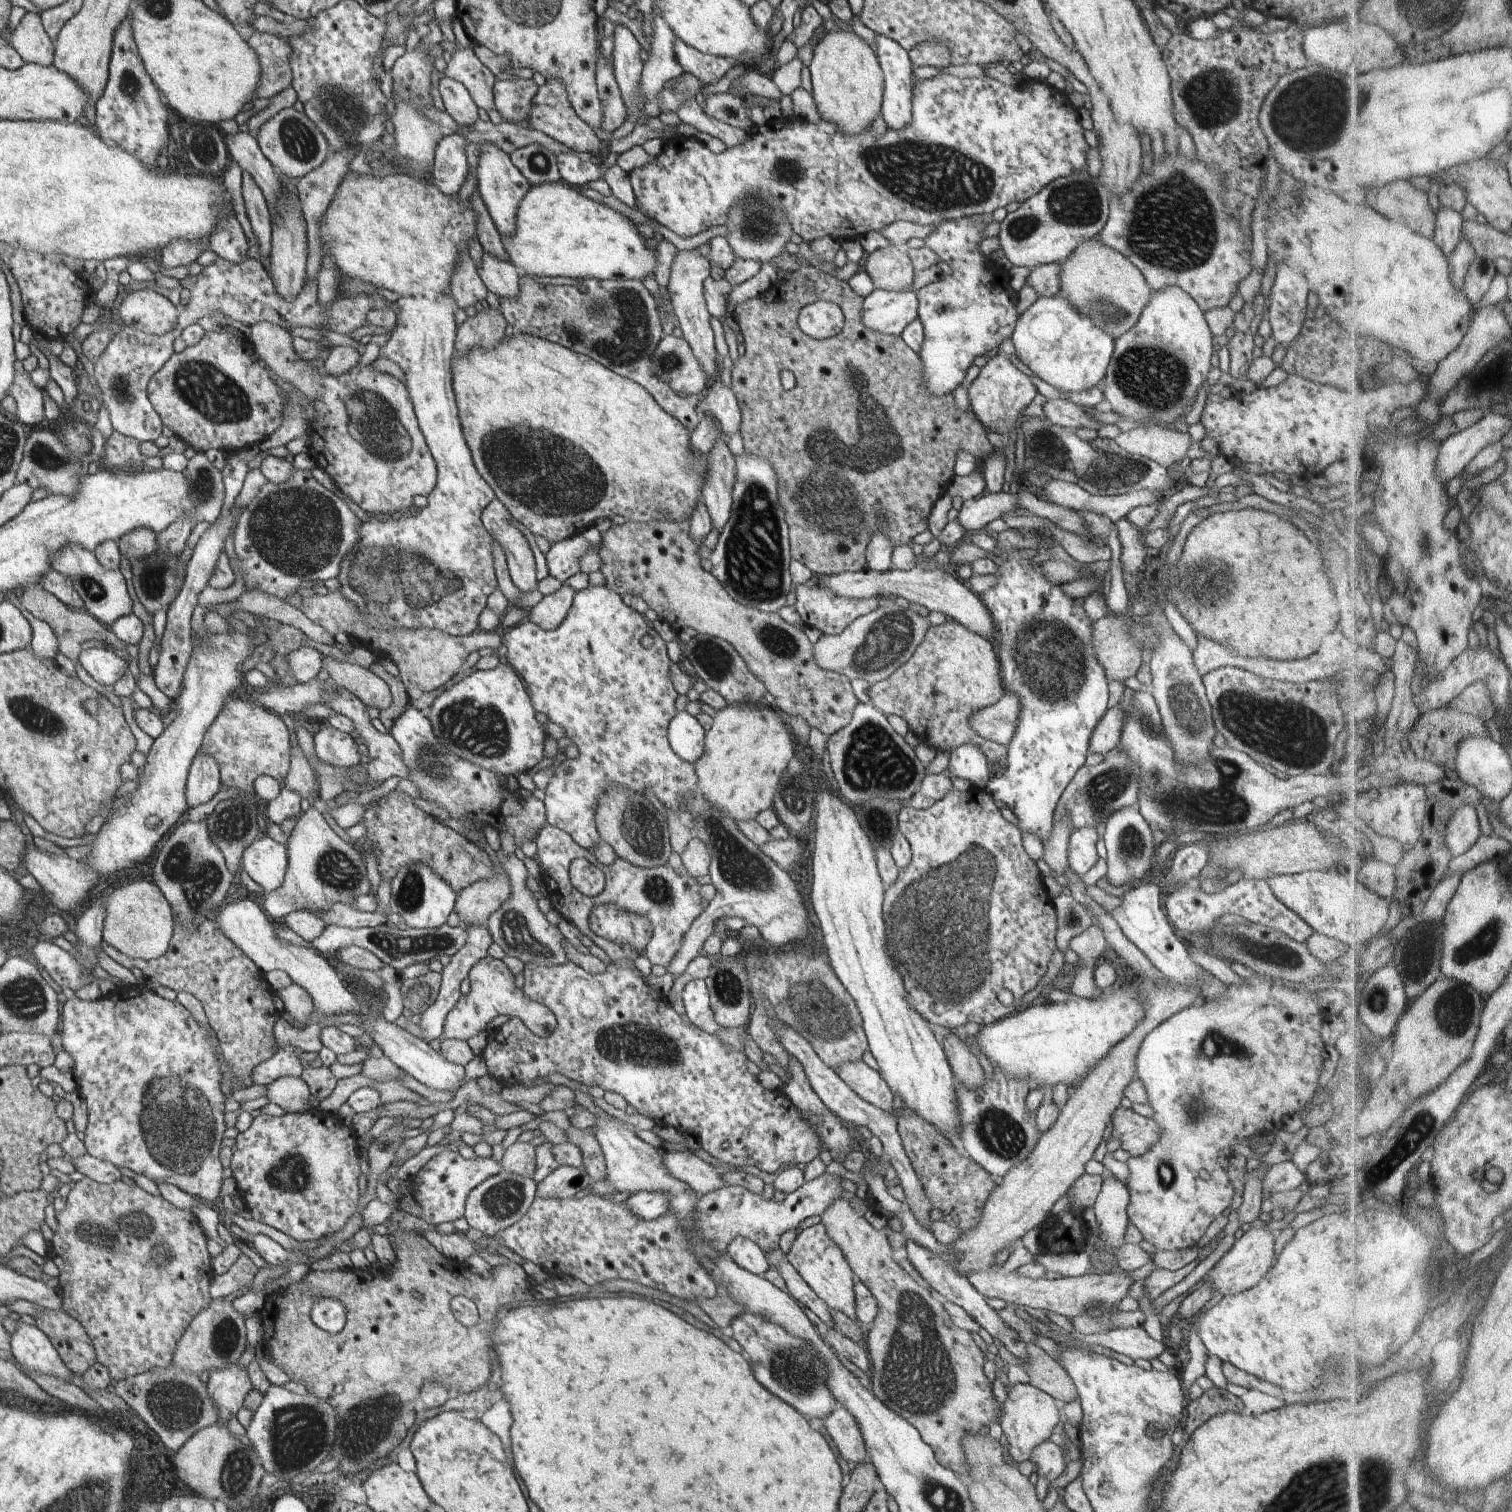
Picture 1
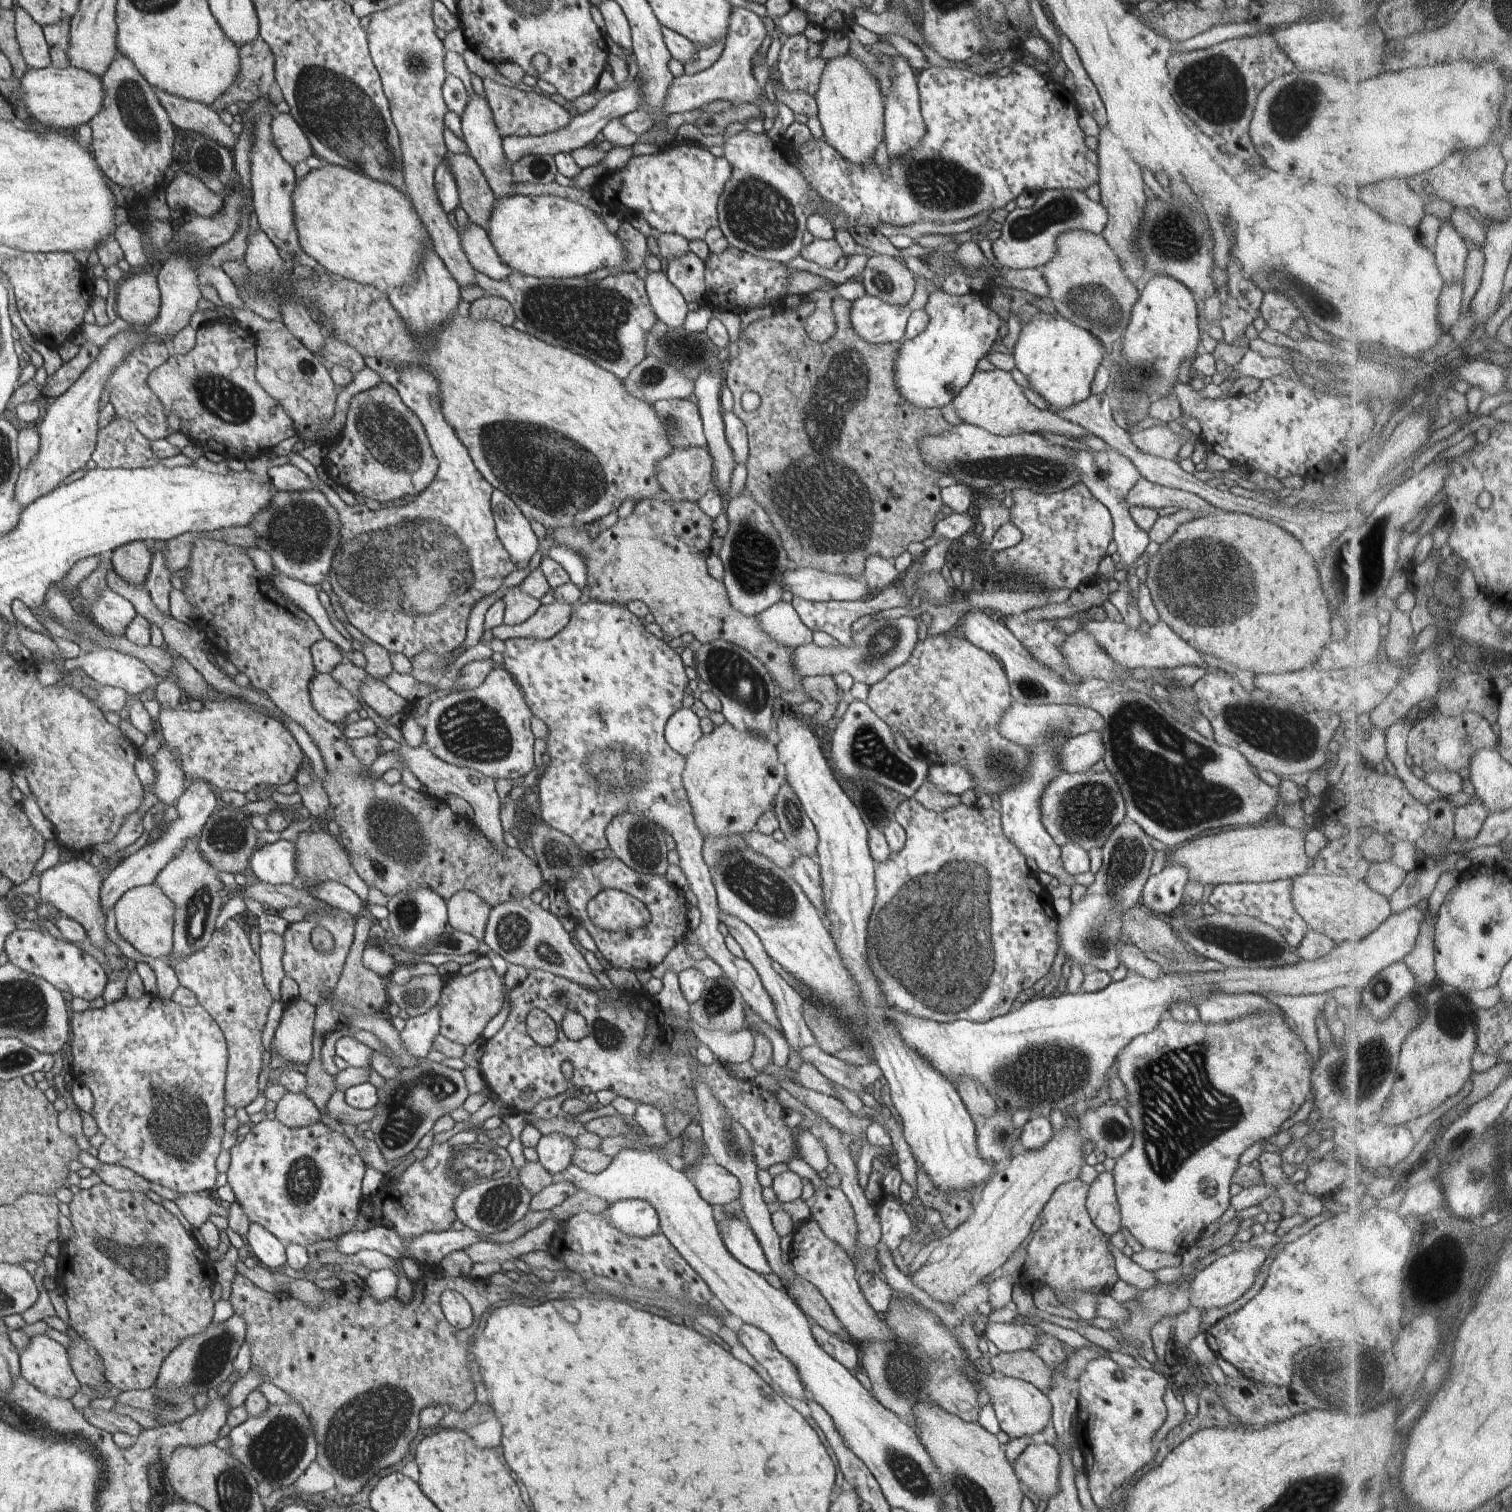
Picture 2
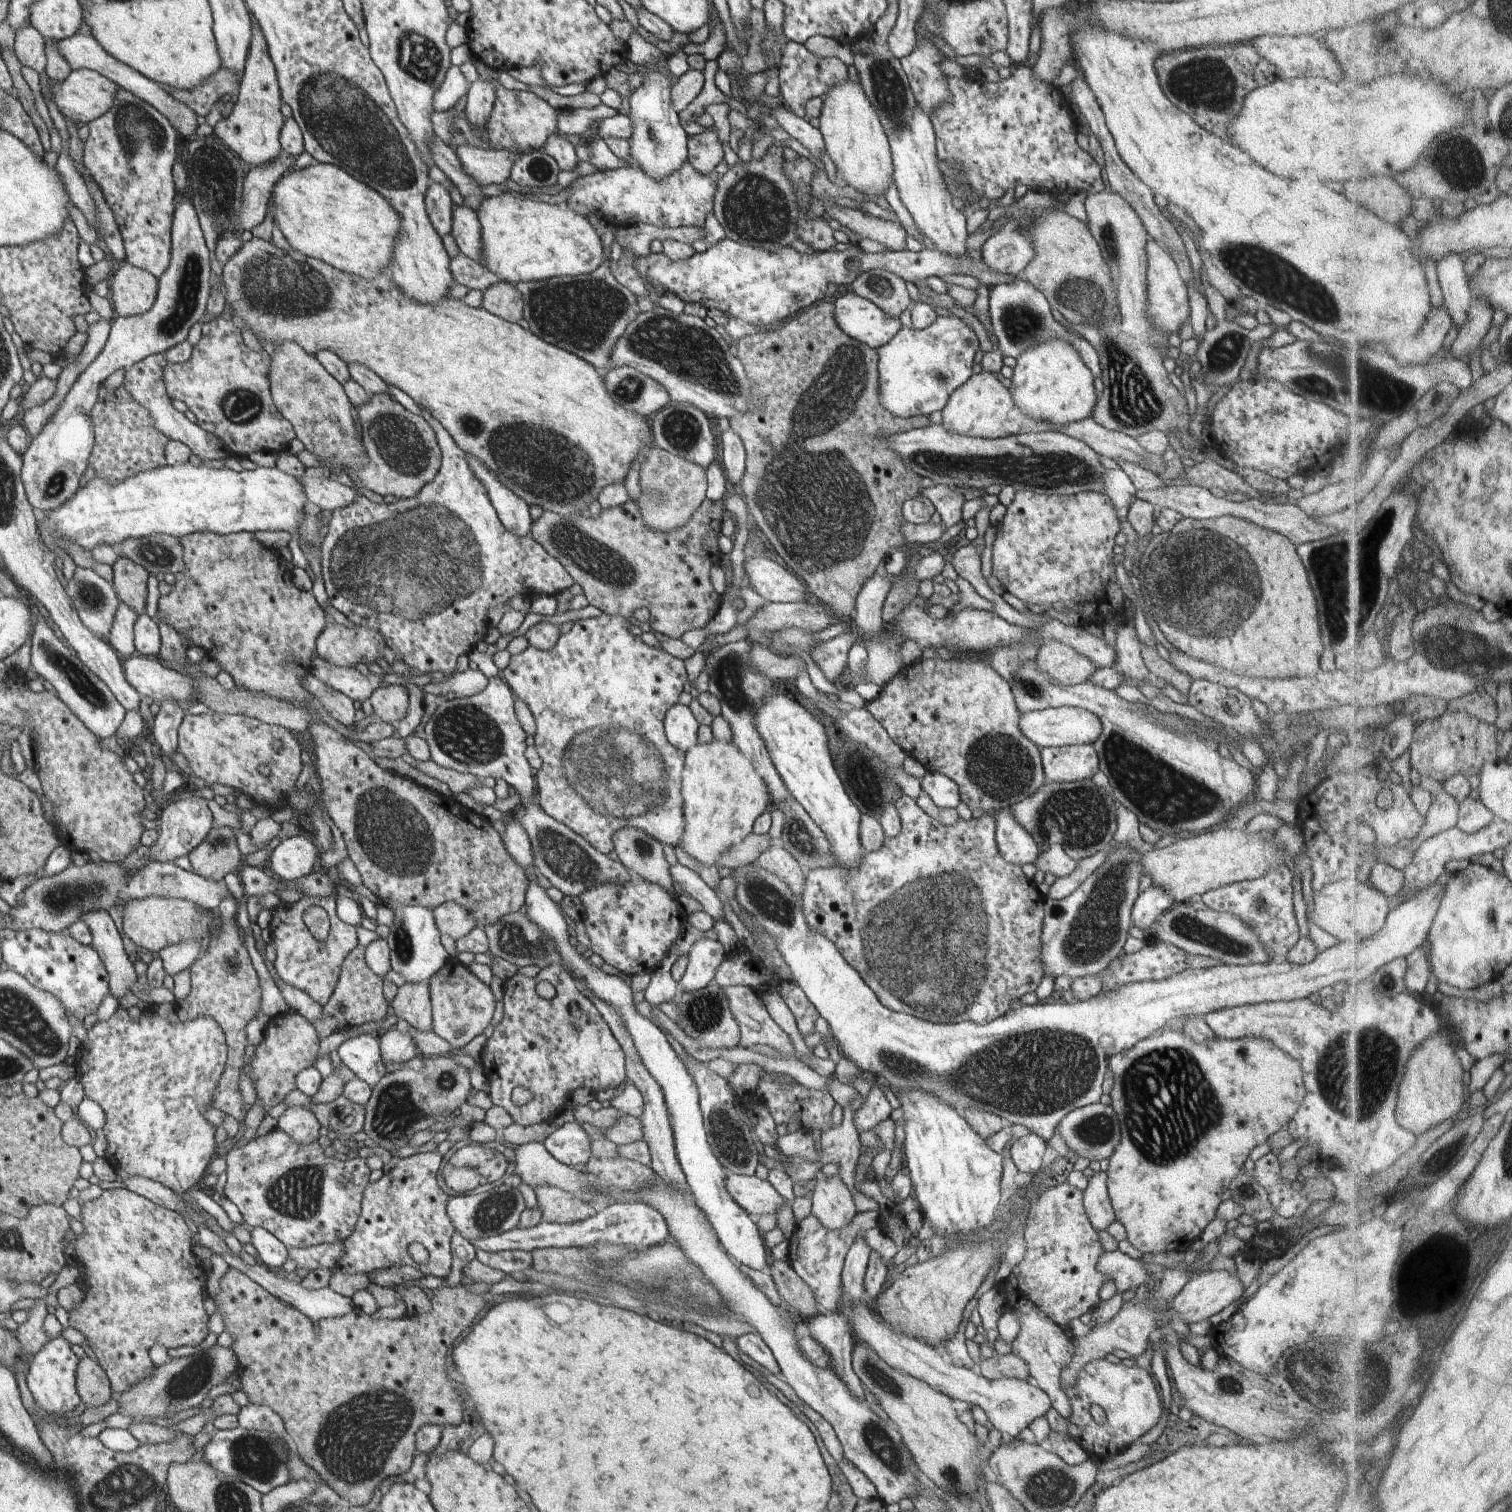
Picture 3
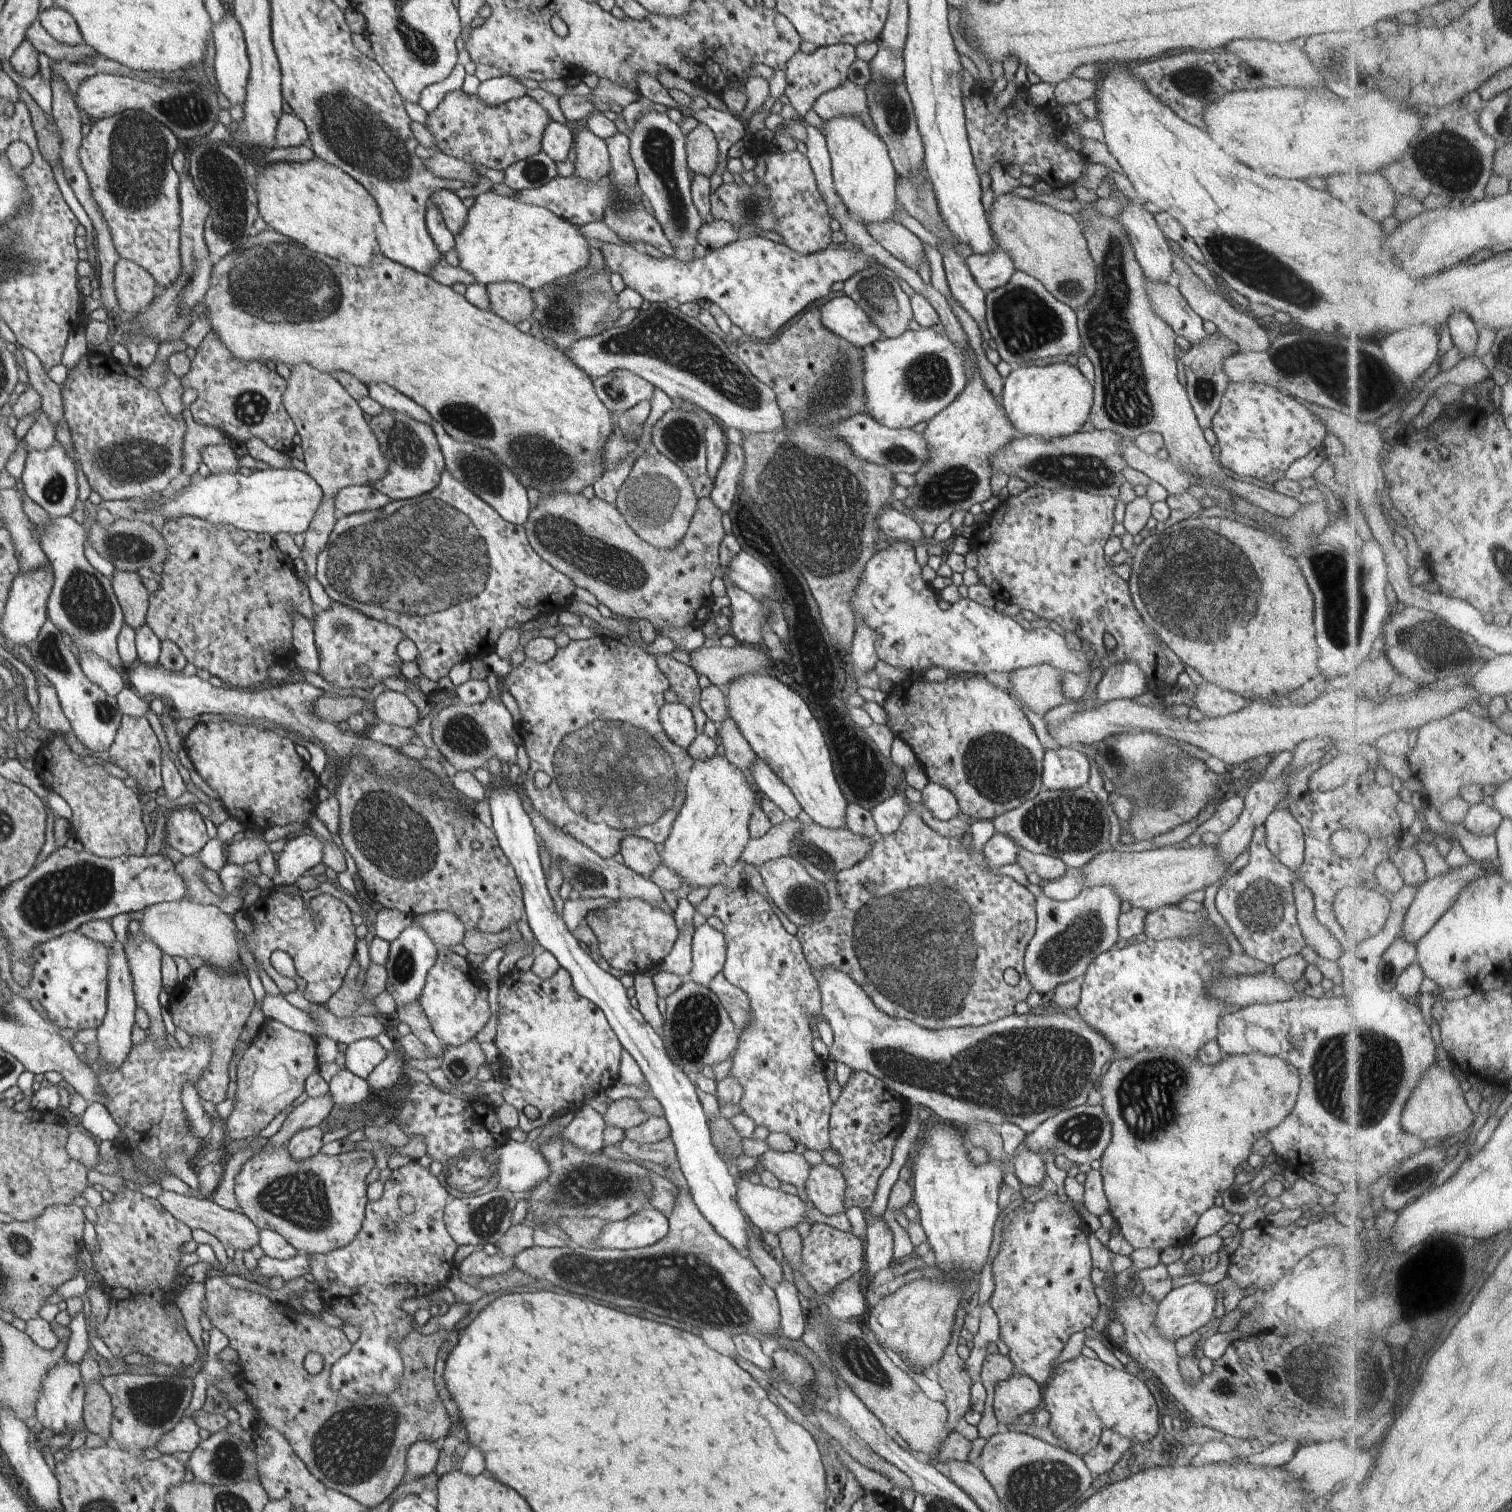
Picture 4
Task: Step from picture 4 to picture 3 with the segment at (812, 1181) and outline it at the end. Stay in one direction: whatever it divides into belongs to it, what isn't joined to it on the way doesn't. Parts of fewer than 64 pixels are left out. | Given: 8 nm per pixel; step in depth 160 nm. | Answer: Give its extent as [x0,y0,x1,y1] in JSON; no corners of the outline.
[810,1174,856,1230]

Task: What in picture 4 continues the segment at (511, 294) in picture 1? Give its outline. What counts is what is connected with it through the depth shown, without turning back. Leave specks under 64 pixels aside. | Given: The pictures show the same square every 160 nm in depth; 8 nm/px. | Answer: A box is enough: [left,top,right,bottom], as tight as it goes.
[429,189,468,236]

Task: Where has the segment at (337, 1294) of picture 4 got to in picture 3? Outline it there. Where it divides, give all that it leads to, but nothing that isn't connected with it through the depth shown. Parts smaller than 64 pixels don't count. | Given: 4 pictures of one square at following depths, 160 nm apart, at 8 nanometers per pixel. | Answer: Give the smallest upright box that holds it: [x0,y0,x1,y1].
[334,1151,454,1280]

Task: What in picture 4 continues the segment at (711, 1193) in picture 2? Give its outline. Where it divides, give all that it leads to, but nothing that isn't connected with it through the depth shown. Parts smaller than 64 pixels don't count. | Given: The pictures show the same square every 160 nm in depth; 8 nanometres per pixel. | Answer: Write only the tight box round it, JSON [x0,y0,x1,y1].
[737,1175,810,1235]

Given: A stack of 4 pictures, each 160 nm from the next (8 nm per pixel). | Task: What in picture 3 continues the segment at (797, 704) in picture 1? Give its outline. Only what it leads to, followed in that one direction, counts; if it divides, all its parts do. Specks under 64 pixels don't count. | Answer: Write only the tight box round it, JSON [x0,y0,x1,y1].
[530,500,722,638]

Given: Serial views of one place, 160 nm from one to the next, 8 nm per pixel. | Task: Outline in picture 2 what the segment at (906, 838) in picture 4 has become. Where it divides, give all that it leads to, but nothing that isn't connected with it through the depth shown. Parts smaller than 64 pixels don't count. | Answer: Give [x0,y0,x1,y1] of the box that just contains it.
[785,797,1059,1023]

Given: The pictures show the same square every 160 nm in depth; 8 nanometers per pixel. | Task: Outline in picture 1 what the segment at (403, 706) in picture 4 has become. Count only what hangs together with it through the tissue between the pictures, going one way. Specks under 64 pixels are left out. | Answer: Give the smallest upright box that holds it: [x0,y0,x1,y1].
[323,656,393,711]

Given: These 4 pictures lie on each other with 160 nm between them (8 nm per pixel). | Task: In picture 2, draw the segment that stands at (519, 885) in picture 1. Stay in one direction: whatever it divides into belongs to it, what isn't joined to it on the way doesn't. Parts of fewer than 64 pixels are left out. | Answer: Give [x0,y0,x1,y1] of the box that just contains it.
[394,744,603,991]

